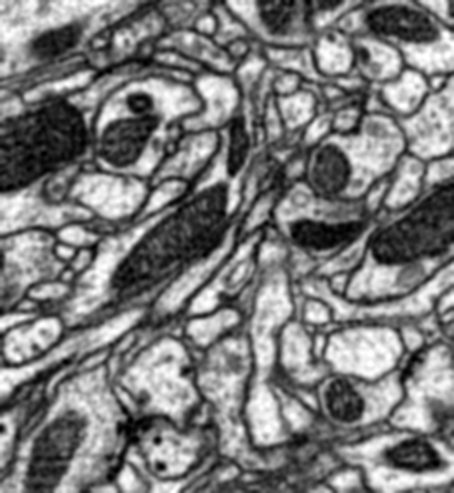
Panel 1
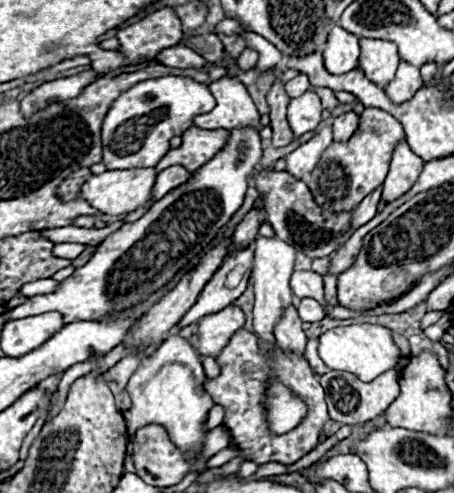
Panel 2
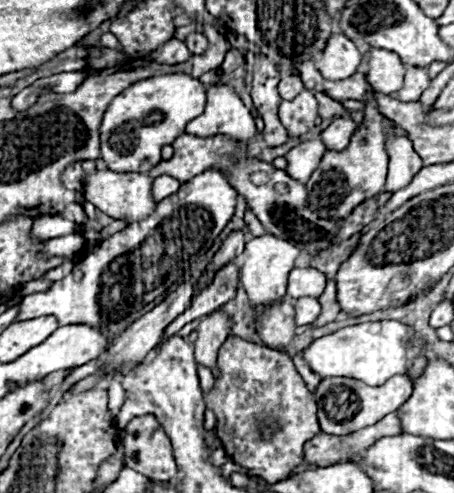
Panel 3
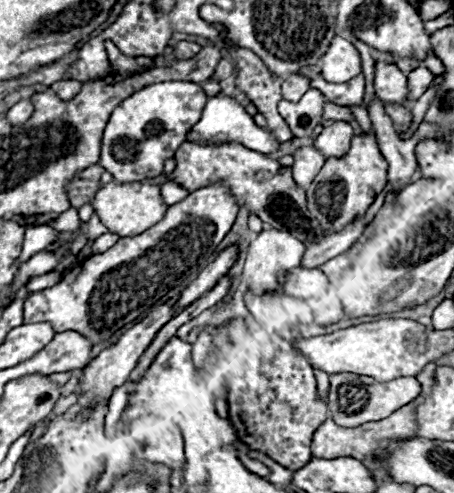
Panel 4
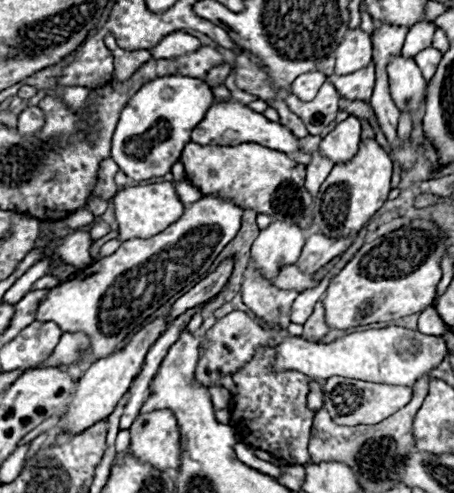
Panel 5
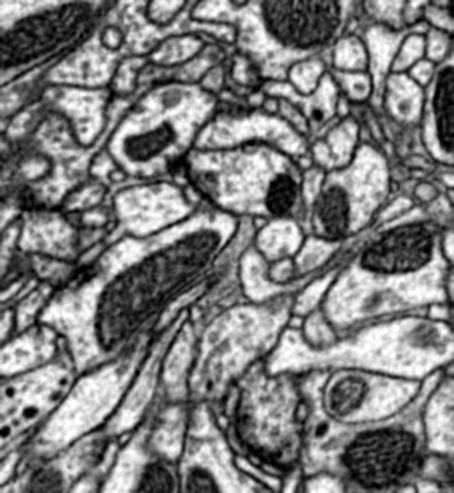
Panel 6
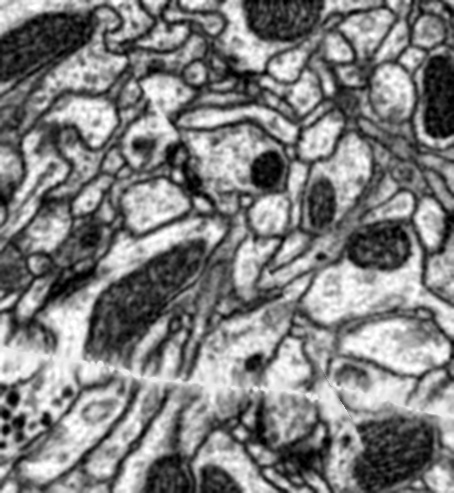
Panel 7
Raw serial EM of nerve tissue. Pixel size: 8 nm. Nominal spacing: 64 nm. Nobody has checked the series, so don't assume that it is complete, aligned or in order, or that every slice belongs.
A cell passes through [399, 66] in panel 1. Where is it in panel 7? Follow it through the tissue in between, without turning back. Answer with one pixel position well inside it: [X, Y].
[392, 93]

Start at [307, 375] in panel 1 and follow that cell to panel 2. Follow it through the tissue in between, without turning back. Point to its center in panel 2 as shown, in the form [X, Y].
[289, 335]

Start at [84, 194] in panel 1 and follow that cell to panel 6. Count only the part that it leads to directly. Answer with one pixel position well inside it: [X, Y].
[142, 210]

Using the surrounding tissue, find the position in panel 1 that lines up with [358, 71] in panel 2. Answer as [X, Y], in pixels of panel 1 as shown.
[359, 74]

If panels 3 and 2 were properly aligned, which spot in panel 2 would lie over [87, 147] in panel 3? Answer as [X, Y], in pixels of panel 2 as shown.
[93, 153]

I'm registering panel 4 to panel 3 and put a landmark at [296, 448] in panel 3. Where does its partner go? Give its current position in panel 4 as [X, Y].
[309, 439]

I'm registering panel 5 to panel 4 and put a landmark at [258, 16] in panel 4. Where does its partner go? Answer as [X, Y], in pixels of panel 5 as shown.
[267, 17]

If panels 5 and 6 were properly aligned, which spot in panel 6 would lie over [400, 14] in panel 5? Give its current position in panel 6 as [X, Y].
[394, 24]

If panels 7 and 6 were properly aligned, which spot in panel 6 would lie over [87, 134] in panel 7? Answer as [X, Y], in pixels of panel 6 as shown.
[77, 130]

